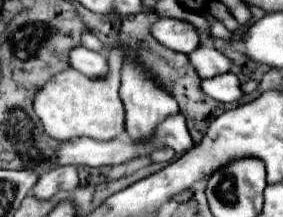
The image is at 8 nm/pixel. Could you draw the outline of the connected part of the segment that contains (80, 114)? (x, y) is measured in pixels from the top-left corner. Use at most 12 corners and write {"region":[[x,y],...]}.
{"region":[[124,51],[110,73],[76,69],[36,93],[34,111],[58,141],[124,133],[118,95]]}

